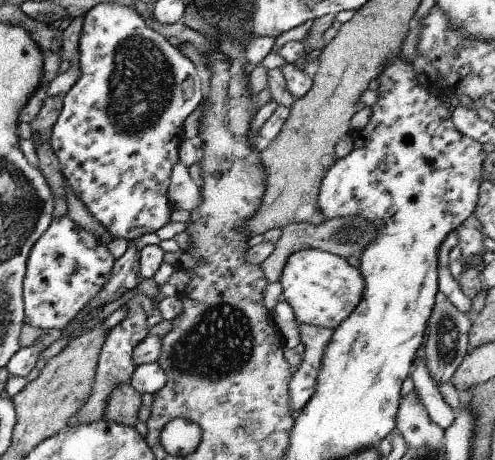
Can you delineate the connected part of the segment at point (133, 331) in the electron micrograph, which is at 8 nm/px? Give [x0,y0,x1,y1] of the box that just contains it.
[71,300,148,426]

